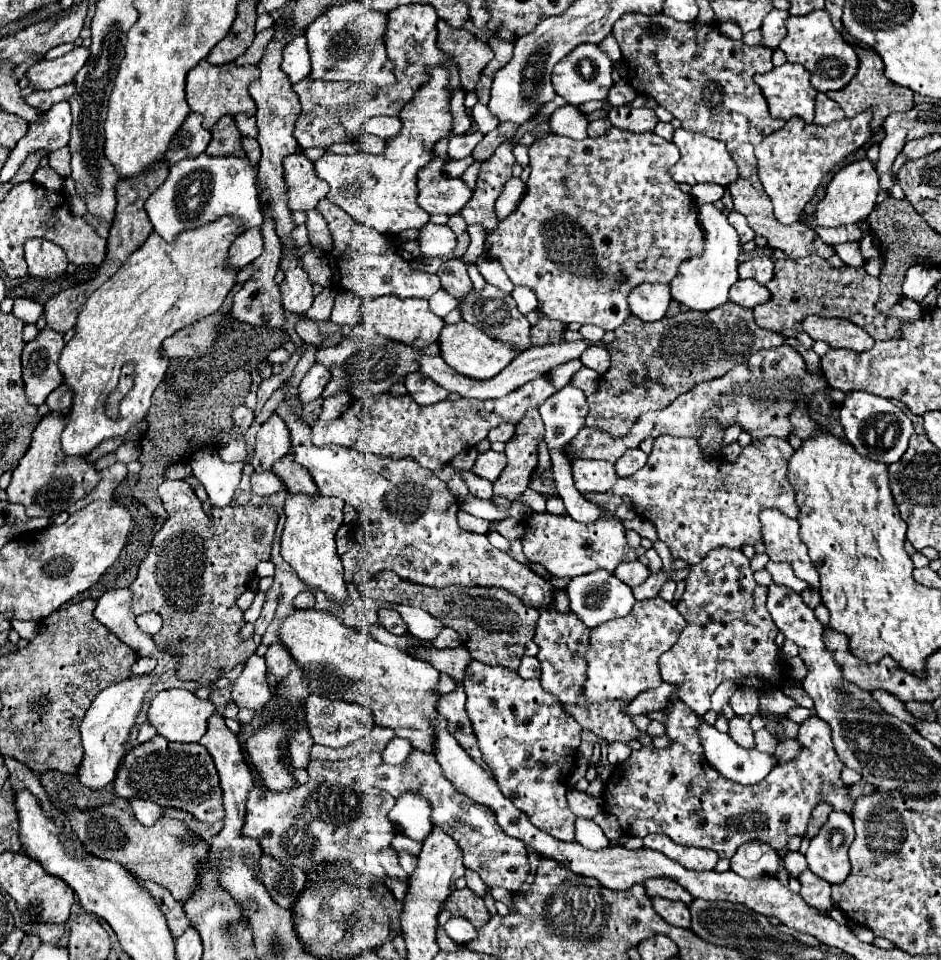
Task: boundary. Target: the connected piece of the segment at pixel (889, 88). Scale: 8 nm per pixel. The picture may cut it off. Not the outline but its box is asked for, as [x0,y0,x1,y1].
[825,47,913,131]

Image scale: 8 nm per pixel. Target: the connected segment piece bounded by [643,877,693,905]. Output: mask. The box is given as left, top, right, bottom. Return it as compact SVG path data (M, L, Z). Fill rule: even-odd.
M653 877L647 879L645 883L645 891L649 897L665 897L665 899L673 899L673 901L683 901L685 905L689 905L693 901L691 893L687 893L687 889L683 889L677 881L671 881L667 877Z

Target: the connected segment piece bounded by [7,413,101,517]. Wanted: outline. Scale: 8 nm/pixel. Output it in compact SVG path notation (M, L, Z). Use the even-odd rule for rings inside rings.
M49 413L41 419L33 433L33 441L25 457L13 471L11 485L7 489L11 503L25 505L29 517L51 517L61 511L67 511L73 503L85 497L99 483L101 473L93 463L87 463L85 457L67 457L67 461L59 461L63 457L63 449L59 445L59 435L63 425L67 423L67 413Z

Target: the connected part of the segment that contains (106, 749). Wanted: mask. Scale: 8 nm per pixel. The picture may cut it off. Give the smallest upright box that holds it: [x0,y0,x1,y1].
[79,675,155,789]

